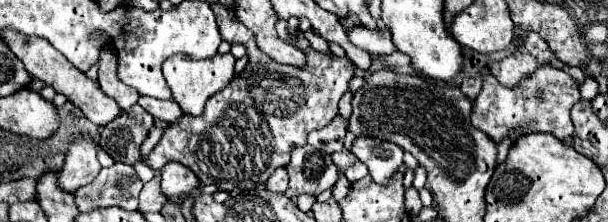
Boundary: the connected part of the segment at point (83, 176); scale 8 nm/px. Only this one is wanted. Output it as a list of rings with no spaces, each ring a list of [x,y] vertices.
[[[81,135],[69,143],[65,153],[65,165],[59,173],[61,189],[73,193],[77,187],[89,185],[99,173],[101,165],[97,161],[97,145],[89,135]]]

